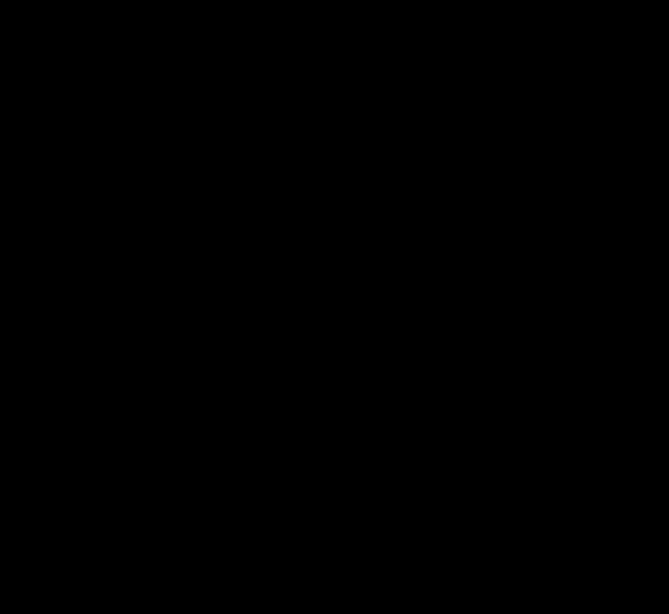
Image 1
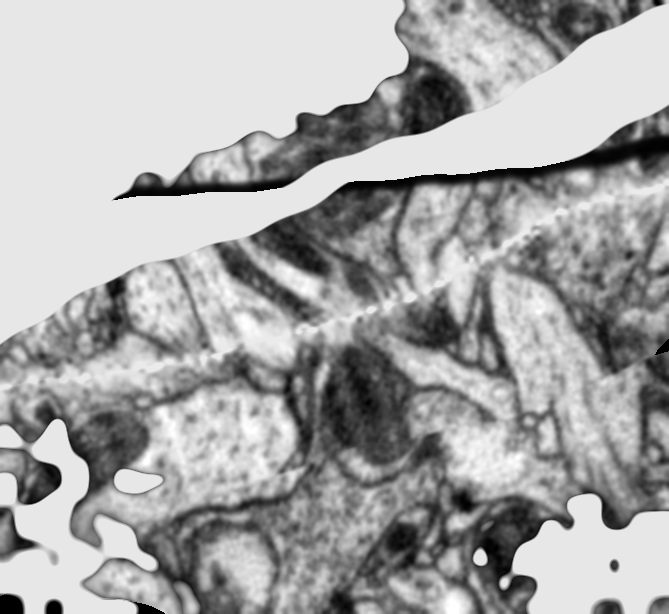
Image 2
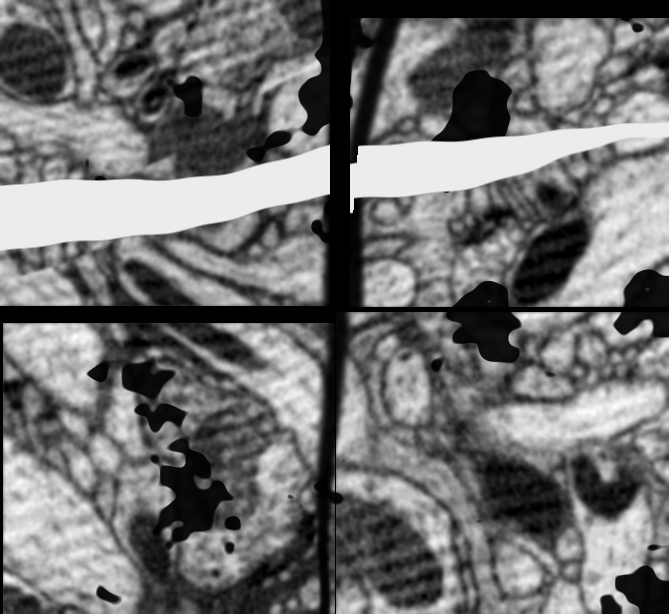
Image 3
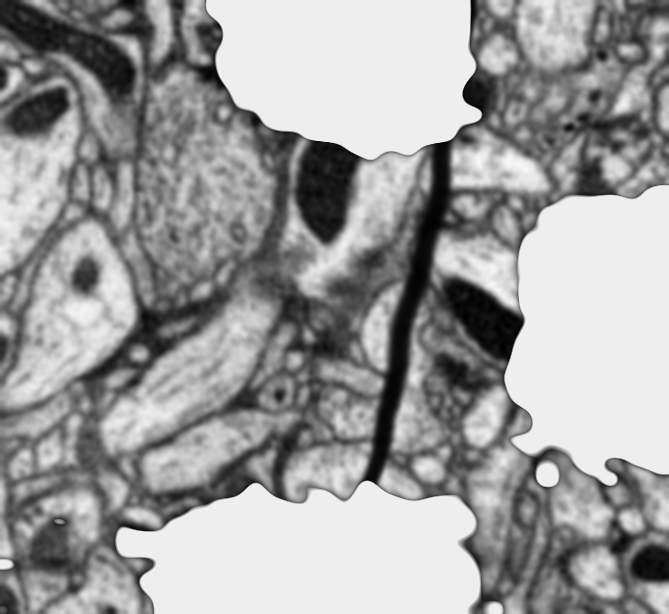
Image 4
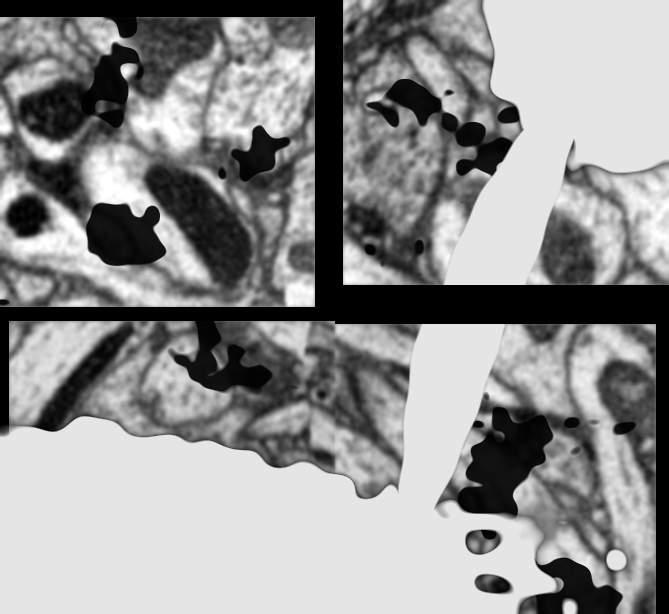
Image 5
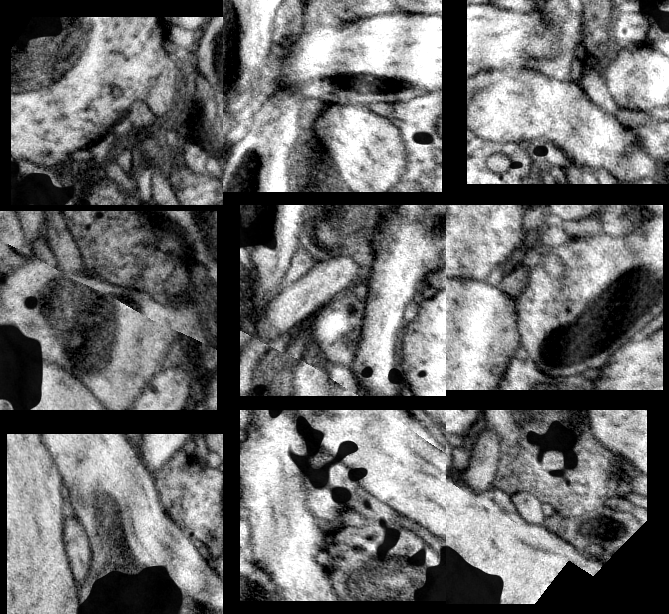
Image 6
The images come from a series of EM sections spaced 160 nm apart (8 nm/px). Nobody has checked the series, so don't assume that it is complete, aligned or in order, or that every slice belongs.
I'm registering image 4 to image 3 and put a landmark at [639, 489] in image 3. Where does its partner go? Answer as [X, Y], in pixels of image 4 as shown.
[582, 116]

